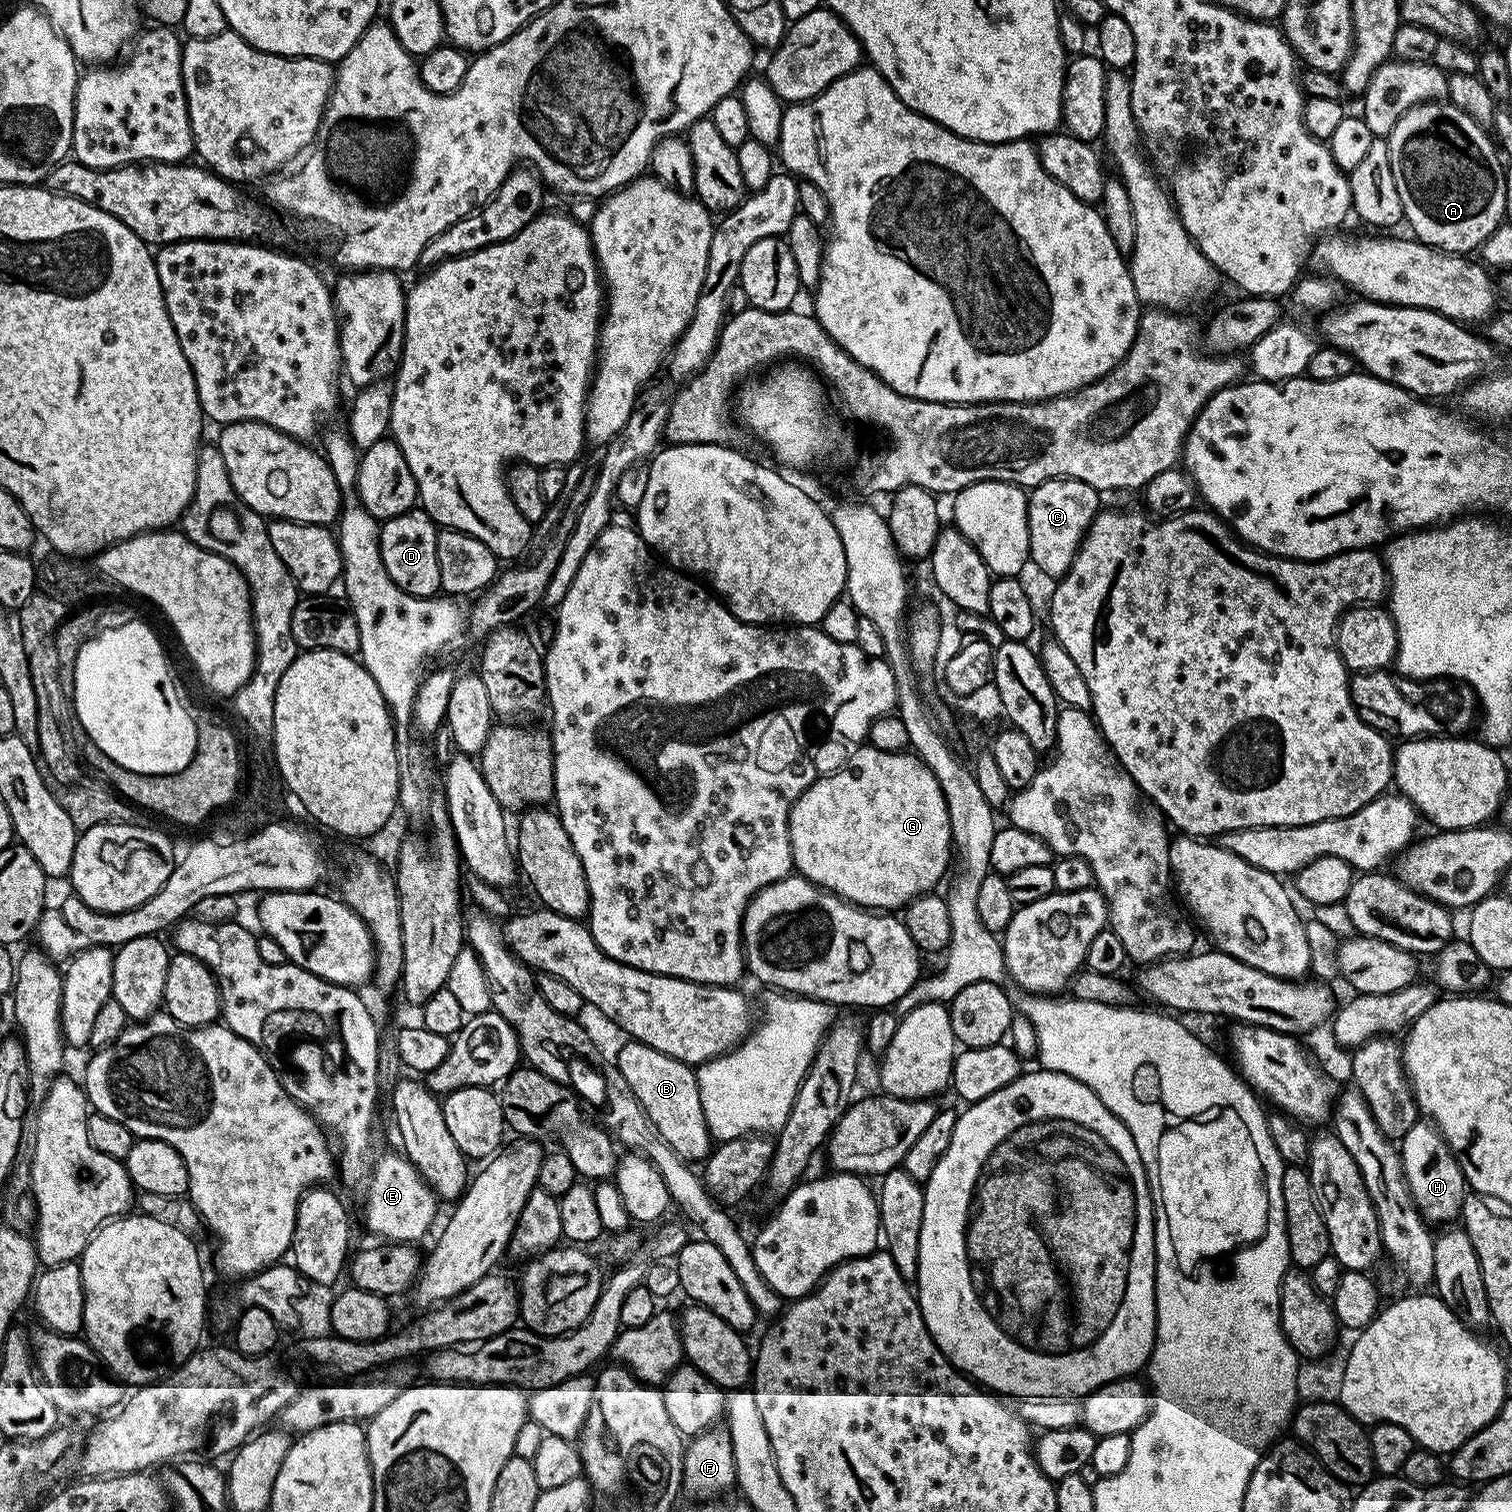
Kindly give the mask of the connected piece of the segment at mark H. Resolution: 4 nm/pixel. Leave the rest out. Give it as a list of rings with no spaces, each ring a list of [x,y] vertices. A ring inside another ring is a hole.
[[[1420,1118],[1410,1131],[1398,1141],[1398,1151],[1402,1162],[1402,1174],[1410,1190],[1410,1198],[1420,1212],[1420,1217],[1432,1226],[1448,1226],[1464,1210],[1466,1185],[1462,1166],[1458,1166],[1456,1156],[1448,1149],[1448,1143],[1435,1124]]]

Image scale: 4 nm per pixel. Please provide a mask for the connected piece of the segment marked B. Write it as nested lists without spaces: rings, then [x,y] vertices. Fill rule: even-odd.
[[[629,1039],[624,1043],[628,1044],[621,1046],[614,1068],[621,1071],[622,1077],[626,1078],[631,1092],[644,1109],[657,1135],[668,1143],[671,1150],[683,1161],[707,1161],[714,1141],[708,1132],[693,1065],[683,1064],[682,1061],[670,1058],[650,1046],[639,1044],[637,1040]]]

